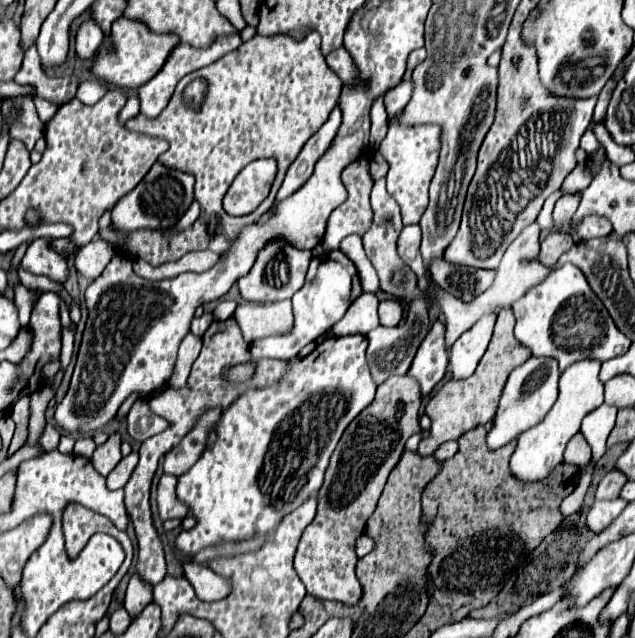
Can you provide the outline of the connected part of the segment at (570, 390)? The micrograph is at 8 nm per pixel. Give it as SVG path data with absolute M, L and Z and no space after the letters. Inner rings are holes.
M581 360L571 364L559 378L559 398L553 408L547 412L541 424L523 432L517 440L517 448L509 460L511 474L523 482L533 484L537 480L545 480L555 466L563 462L563 452L567 442L579 432L581 420L603 404L603 384L599 382L601 364L595 360Z

